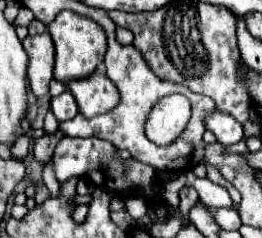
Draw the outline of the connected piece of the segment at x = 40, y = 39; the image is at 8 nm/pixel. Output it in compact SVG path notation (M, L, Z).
M48 33L28 35L24 41L26 53L30 55L30 89L36 97L48 95L48 83L52 79L54 67L54 45Z

